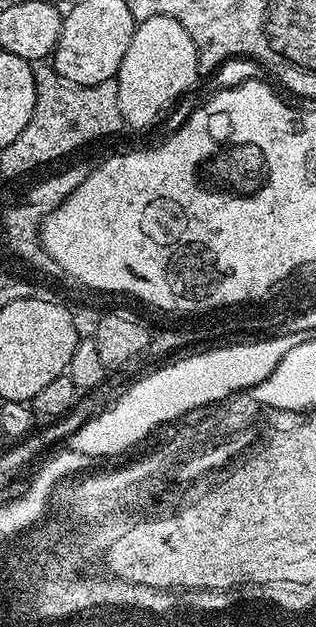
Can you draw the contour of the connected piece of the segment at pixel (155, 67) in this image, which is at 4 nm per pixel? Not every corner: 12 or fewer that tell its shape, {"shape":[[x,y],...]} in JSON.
{"shape":[[169,17],[137,24],[116,72],[130,130],[198,78],[190,35]]}

